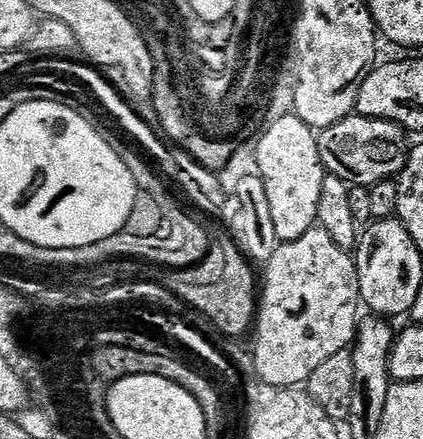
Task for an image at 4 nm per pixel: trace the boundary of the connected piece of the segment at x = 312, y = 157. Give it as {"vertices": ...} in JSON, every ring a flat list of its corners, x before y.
{"vertices":[[293,113,282,115,271,122,257,136,258,148,254,151,254,159,258,162,256,175,262,180,262,194,264,196,265,213,272,215,275,237,278,241,287,243,296,241,296,237,304,237,308,229,318,223,318,206,320,205,320,189,327,177,327,170,318,152,318,138,315,128,309,127,303,119]]}

